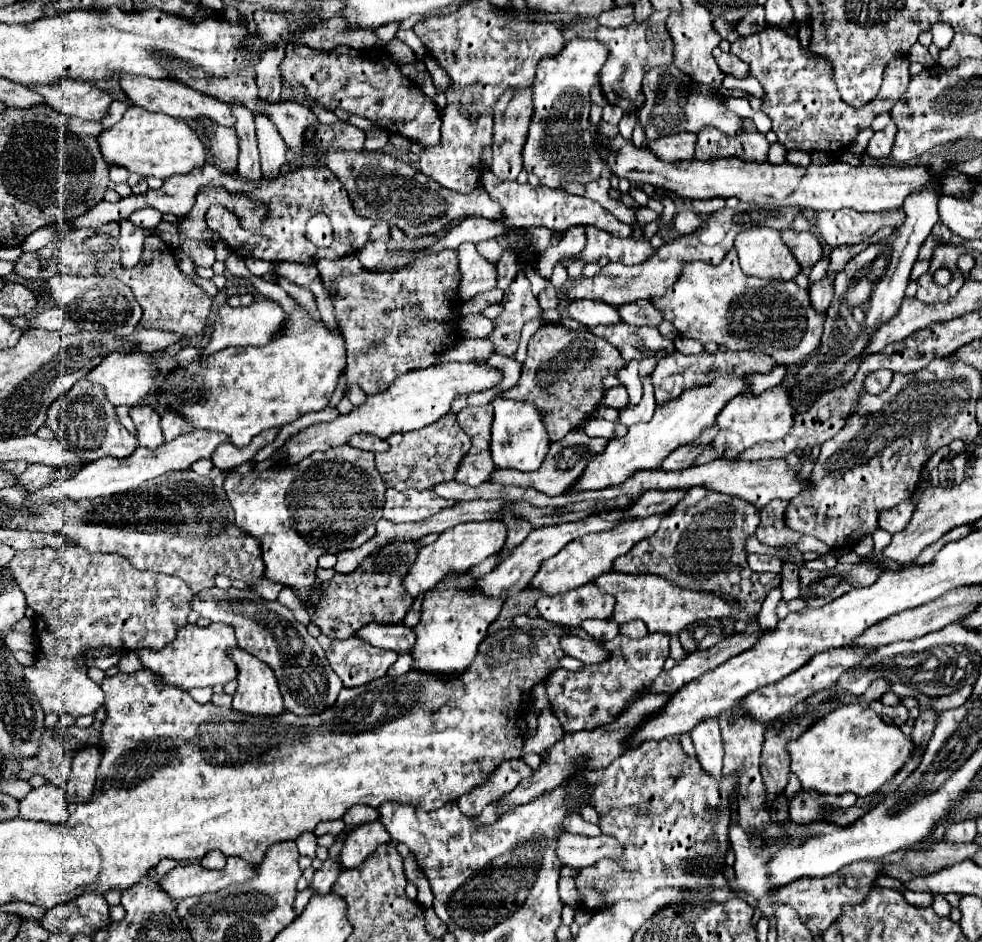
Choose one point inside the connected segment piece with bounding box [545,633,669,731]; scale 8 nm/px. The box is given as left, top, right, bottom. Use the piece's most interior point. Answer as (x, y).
(595, 696)

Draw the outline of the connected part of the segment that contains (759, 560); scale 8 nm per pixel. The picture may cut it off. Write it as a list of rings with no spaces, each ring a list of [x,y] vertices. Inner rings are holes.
[[[749,555],[749,565],[755,571],[773,571],[773,573],[781,573],[781,565],[783,561],[777,557],[769,557],[769,555]]]

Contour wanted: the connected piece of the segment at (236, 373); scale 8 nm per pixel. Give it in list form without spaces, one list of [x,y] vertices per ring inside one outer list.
[[[297,309],[287,315],[287,325],[281,337],[269,341],[265,347],[227,347],[205,359],[189,363],[185,369],[177,367],[165,371],[159,381],[157,397],[163,409],[175,409],[185,417],[193,429],[221,431],[235,447],[245,447],[257,433],[293,423],[309,411],[321,411],[329,405],[335,391],[339,373],[345,369],[345,341],[341,333],[327,331],[323,323],[313,321],[305,309]]]

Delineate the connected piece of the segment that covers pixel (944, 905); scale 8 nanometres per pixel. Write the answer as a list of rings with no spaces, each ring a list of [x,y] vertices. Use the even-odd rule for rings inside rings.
[[[931,895],[933,897],[933,909],[935,909],[935,913],[937,915],[941,915],[941,917],[947,917],[949,915],[949,909],[951,909],[951,905],[947,903],[947,899],[943,899],[943,895]]]

